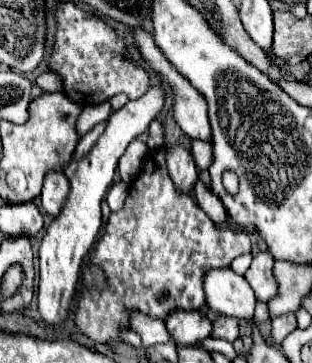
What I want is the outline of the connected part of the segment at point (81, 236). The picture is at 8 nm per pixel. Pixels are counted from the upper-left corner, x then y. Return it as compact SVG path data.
M150 85L148 91L136 99L136 101L128 101L122 109L114 111L108 121L106 121L106 129L104 133L98 137L98 141L94 143L92 151L78 161L70 161L64 169L68 183L70 183L70 191L66 197L66 203L62 205L62 211L58 217L52 219L52 223L48 225L40 251L38 251L38 259L40 259L40 285L38 285L38 309L40 315L46 323L50 325L58 325L62 323L70 311L72 311L72 301L78 289L78 275L80 275L80 267L84 257L88 255L90 247L94 245L98 231L102 227L102 213L100 213L100 201L106 195L106 189L112 185L112 177L118 165L118 159L122 157L122 153L126 151L128 143L132 139L136 139L138 135L142 135L148 125L160 115L162 107L166 101L166 91L162 85Z

